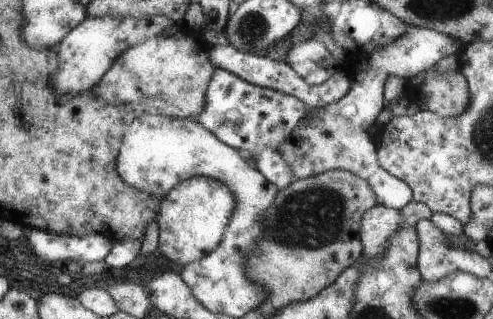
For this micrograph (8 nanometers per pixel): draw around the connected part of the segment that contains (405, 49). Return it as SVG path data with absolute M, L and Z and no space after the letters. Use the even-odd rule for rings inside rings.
M405 23L405 32L401 36L381 48L369 50L364 65L350 71L350 86L345 95L322 109L307 110L307 124L301 128L296 125L288 138L279 144L279 152L291 170L291 178L303 179L333 169L345 170L369 184L376 205L393 210L403 208L412 201L412 192L405 182L381 169L376 158L376 143L374 138L367 136L367 128L374 124L383 109L382 91L389 76L408 80L433 67L448 53L457 53L460 48L459 44L453 45L450 38L435 30Z

